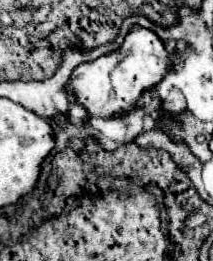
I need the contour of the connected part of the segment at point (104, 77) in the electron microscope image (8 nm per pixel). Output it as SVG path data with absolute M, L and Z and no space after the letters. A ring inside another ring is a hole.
M135 25L129 29L123 45L117 51L101 55L95 61L81 63L73 69L69 77L73 101L85 109L85 123L91 119L111 119L119 113L135 109L143 93L153 89L167 75L167 65L167 45L151 29Z

